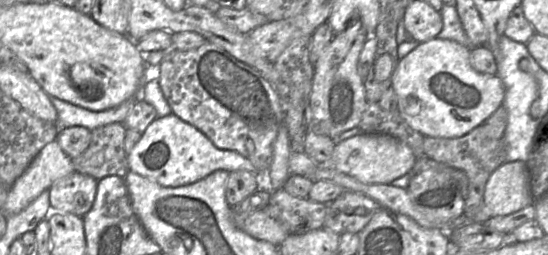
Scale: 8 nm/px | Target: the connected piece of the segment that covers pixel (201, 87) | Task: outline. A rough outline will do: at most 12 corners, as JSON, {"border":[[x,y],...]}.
{"border":[[206,41],[157,77],[172,113],[258,173],[284,123],[256,69]]}

